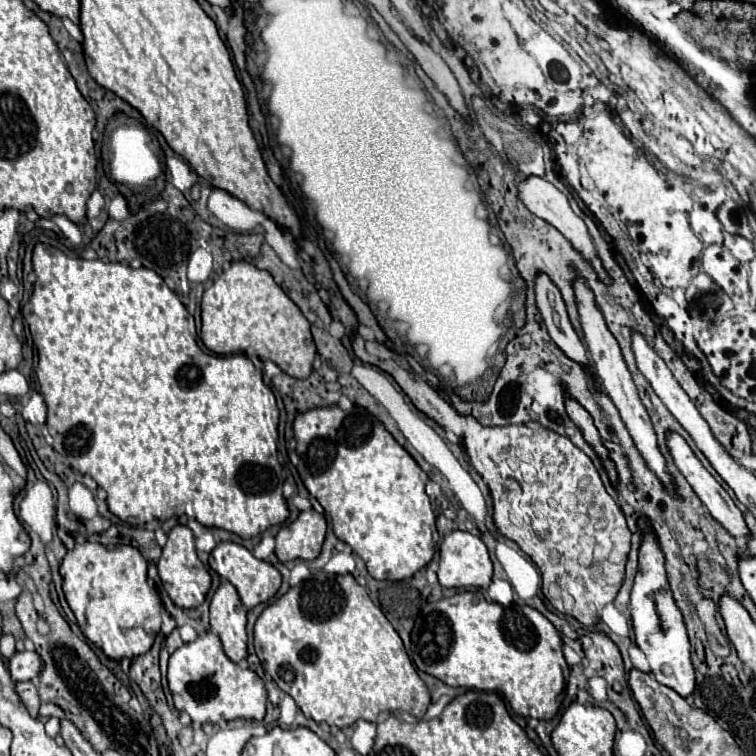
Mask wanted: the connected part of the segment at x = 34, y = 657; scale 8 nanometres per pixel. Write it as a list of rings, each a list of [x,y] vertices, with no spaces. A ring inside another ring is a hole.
[[[16,652],[8,660],[8,664],[18,664],[18,682],[36,678],[40,674],[40,670],[44,668],[44,662],[38,652]]]

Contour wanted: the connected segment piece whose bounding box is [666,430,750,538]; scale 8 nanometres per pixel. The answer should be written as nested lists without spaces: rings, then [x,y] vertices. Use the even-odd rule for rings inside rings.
[[[668,430],[668,432],[666,432],[666,444],[668,444],[668,450],[670,450],[670,454],[672,454],[672,460],[674,460],[676,468],[678,468],[678,470],[682,472],[682,476],[688,480],[688,484],[692,486],[692,490],[696,492],[696,496],[702,500],[702,504],[708,508],[708,512],[710,512],[734,538],[748,538],[748,536],[750,536],[750,530],[748,530],[748,526],[746,526],[746,522],[744,522],[742,512],[736,508],[736,504],[734,504],[734,500],[728,496],[728,492],[726,492],[726,490],[714,480],[714,476],[702,466],[702,462],[696,458],[696,454],[694,454],[692,448],[688,446],[688,442],[686,442],[680,434]]]

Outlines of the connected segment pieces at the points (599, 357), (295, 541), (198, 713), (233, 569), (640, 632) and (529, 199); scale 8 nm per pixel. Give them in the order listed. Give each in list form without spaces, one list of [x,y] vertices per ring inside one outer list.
[[[574,278],[572,280],[572,288],[574,288],[574,296],[576,296],[576,304],[578,304],[578,314],[580,314],[580,322],[582,322],[582,332],[584,332],[584,342],[586,342],[586,348],[588,348],[588,354],[590,354],[590,360],[594,362],[594,368],[596,368],[596,374],[598,378],[602,378],[602,384],[604,384],[604,392],[610,396],[610,400],[616,404],[616,408],[620,410],[620,416],[636,444],[636,448],[640,450],[642,458],[646,460],[646,464],[650,466],[652,472],[658,474],[658,478],[662,478],[662,482],[666,482],[666,486],[670,486],[670,490],[674,488],[674,482],[670,478],[670,474],[666,474],[666,460],[662,458],[660,450],[658,450],[658,444],[656,444],[656,434],[654,434],[654,428],[652,428],[652,422],[648,418],[648,412],[646,408],[642,406],[640,398],[638,398],[638,390],[636,390],[636,384],[632,382],[632,376],[628,372],[628,366],[624,362],[624,356],[620,352],[620,346],[616,342],[616,338],[612,336],[612,332],[608,330],[606,326],[606,320],[604,320],[604,314],[602,310],[598,308],[596,300],[594,300],[594,292],[590,290],[590,286],[586,284],[584,278]]]
[[[314,510],[300,512],[300,516],[292,524],[282,526],[278,530],[278,534],[276,534],[276,556],[278,556],[280,562],[290,562],[290,560],[296,560],[296,558],[314,560],[322,550],[324,536],[326,536],[326,518],[318,512],[314,512]]]
[[[200,634],[194,642],[182,644],[168,660],[168,688],[174,708],[186,712],[192,722],[218,724],[222,720],[252,718],[262,720],[266,714],[266,688],[260,676],[250,668],[240,668],[222,650],[216,634]]]
[[[220,542],[220,544],[210,552],[208,564],[210,564],[210,568],[216,570],[222,578],[226,578],[228,582],[232,582],[232,584],[236,586],[238,596],[240,596],[240,600],[242,600],[242,604],[244,604],[246,608],[252,608],[252,606],[256,606],[256,604],[260,604],[260,602],[270,600],[270,598],[278,592],[280,582],[282,582],[280,572],[278,572],[272,564],[254,558],[254,554],[252,554],[250,550],[246,550],[246,548],[240,546],[240,544],[234,544],[234,542]]]
[[[640,516],[638,528],[642,532],[642,542],[638,550],[638,572],[630,594],[630,614],[632,614],[636,644],[646,654],[654,678],[676,690],[680,696],[688,698],[694,692],[696,682],[694,682],[694,668],[690,662],[690,642],[682,620],[682,612],[678,610],[672,598],[672,590],[668,586],[664,570],[664,554],[658,546],[654,530],[650,528],[648,518]]]
[[[526,176],[522,180],[518,180],[516,184],[518,188],[518,198],[524,202],[524,206],[536,214],[538,218],[550,222],[552,226],[558,226],[558,230],[562,230],[562,234],[566,234],[566,238],[570,238],[570,242],[574,242],[574,246],[578,246],[578,250],[582,250],[582,254],[586,254],[586,258],[590,258],[590,264],[594,266],[594,270],[598,272],[600,280],[610,284],[610,278],[606,278],[606,272],[602,268],[602,262],[598,262],[598,256],[596,256],[596,250],[594,250],[594,244],[590,242],[590,234],[586,230],[586,224],[572,212],[570,204],[568,204],[568,198],[564,192],[560,192],[556,186],[552,186],[548,180],[540,178],[540,176]]]

